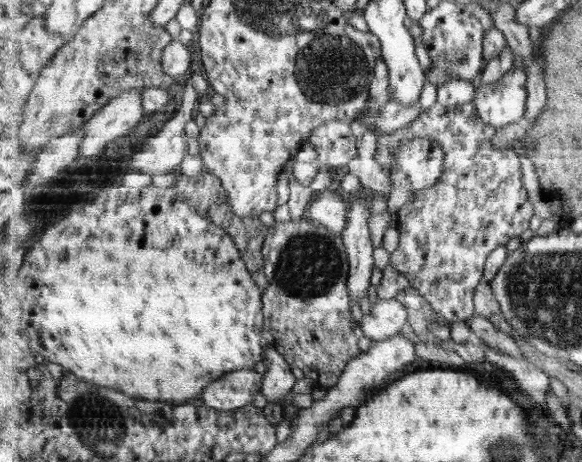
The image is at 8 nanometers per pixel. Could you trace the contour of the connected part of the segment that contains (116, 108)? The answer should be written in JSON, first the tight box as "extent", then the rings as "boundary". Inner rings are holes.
{"extent":[79,90,146,157],"boundary":[[[128,90],[116,96],[114,100],[108,102],[99,112],[96,112],[91,120],[83,123],[85,136],[79,147],[79,155],[82,157],[94,157],[106,151],[108,143],[124,137],[126,133],[130,133],[140,121],[143,121],[146,113],[143,108],[144,90]]]}

